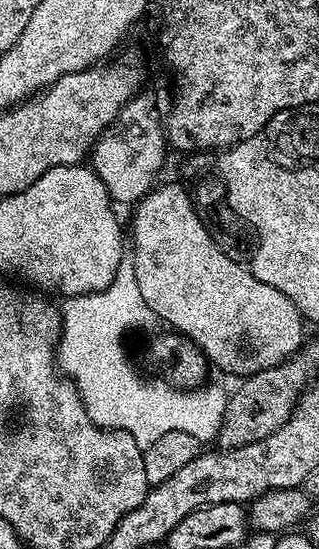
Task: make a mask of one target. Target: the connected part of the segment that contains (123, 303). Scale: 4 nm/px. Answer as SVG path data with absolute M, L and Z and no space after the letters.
M125 257L117 269L117 277L105 289L85 293L84 295L73 295L62 304L63 332L59 335L59 346L57 348L57 366L66 375L75 388L79 391L81 401L87 410L87 416L98 425L106 427L108 431L128 431L137 441L137 445L146 449L158 441L165 433L190 433L197 437L200 444L218 440L219 432L225 426L227 418L228 392L219 387L207 387L200 385L194 389L172 387L166 378L146 379L143 375L135 372L131 359L127 356L127 347L123 342L127 334L134 327L147 327L153 323L153 316L149 305L145 305L145 297L141 297L141 289L137 285L137 269L135 260Z

